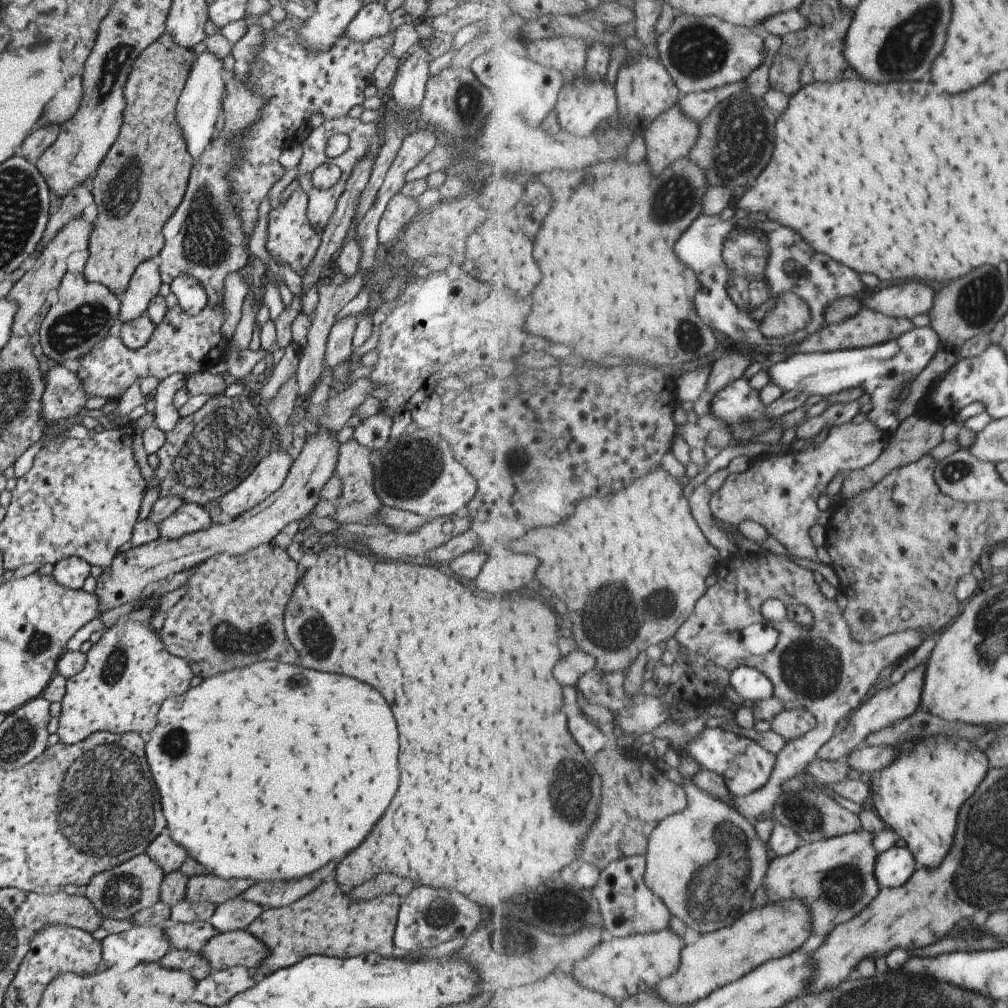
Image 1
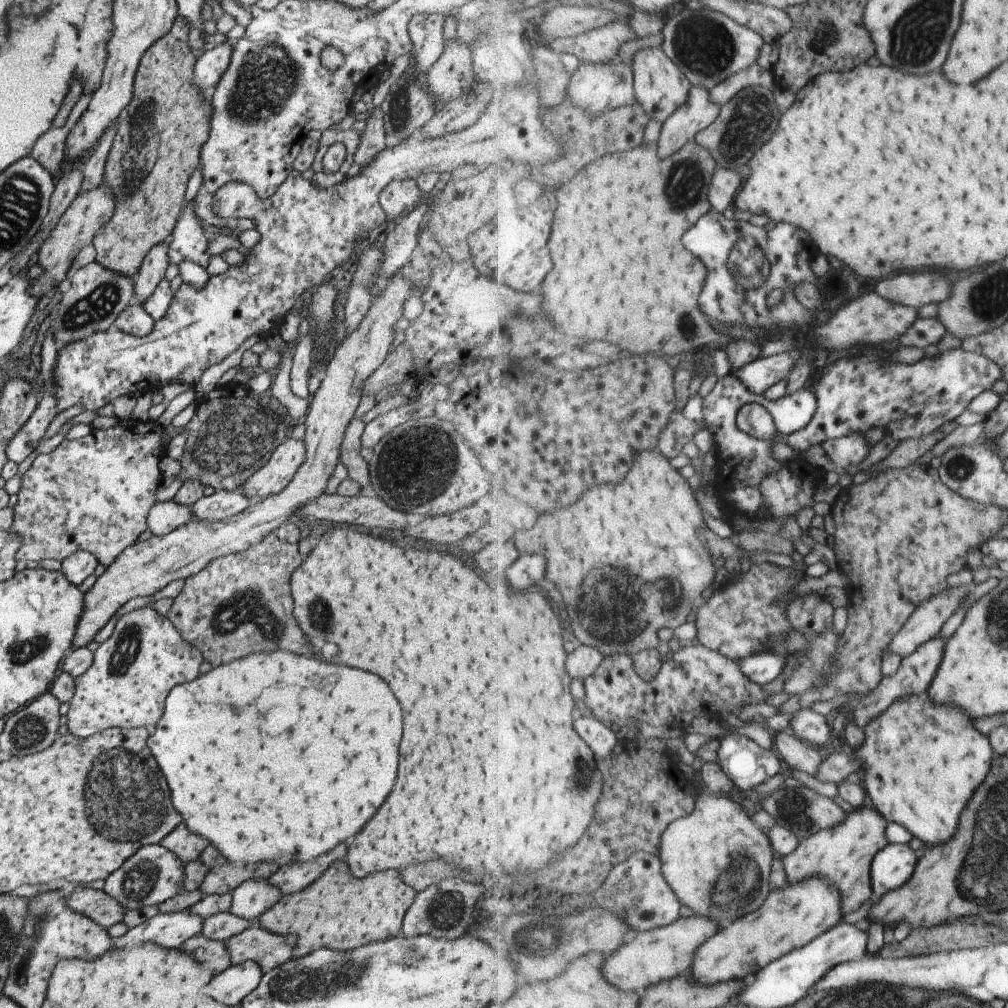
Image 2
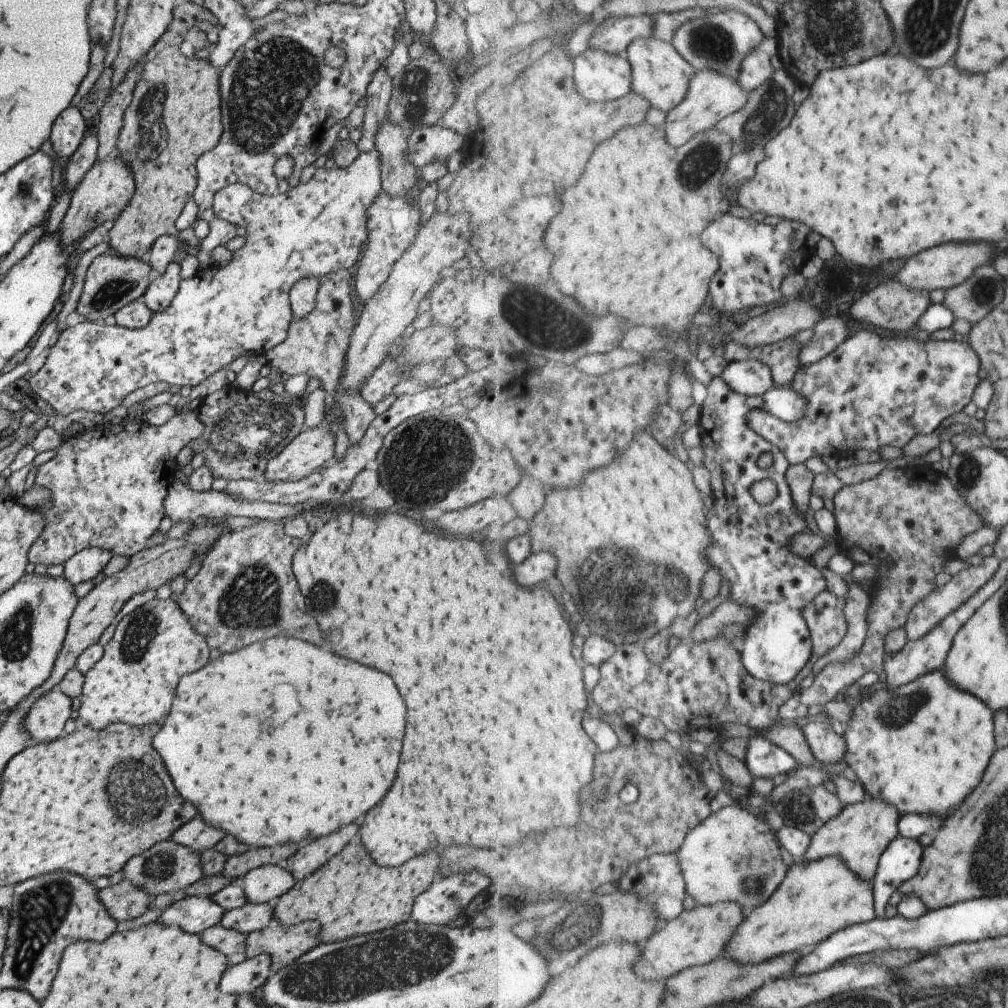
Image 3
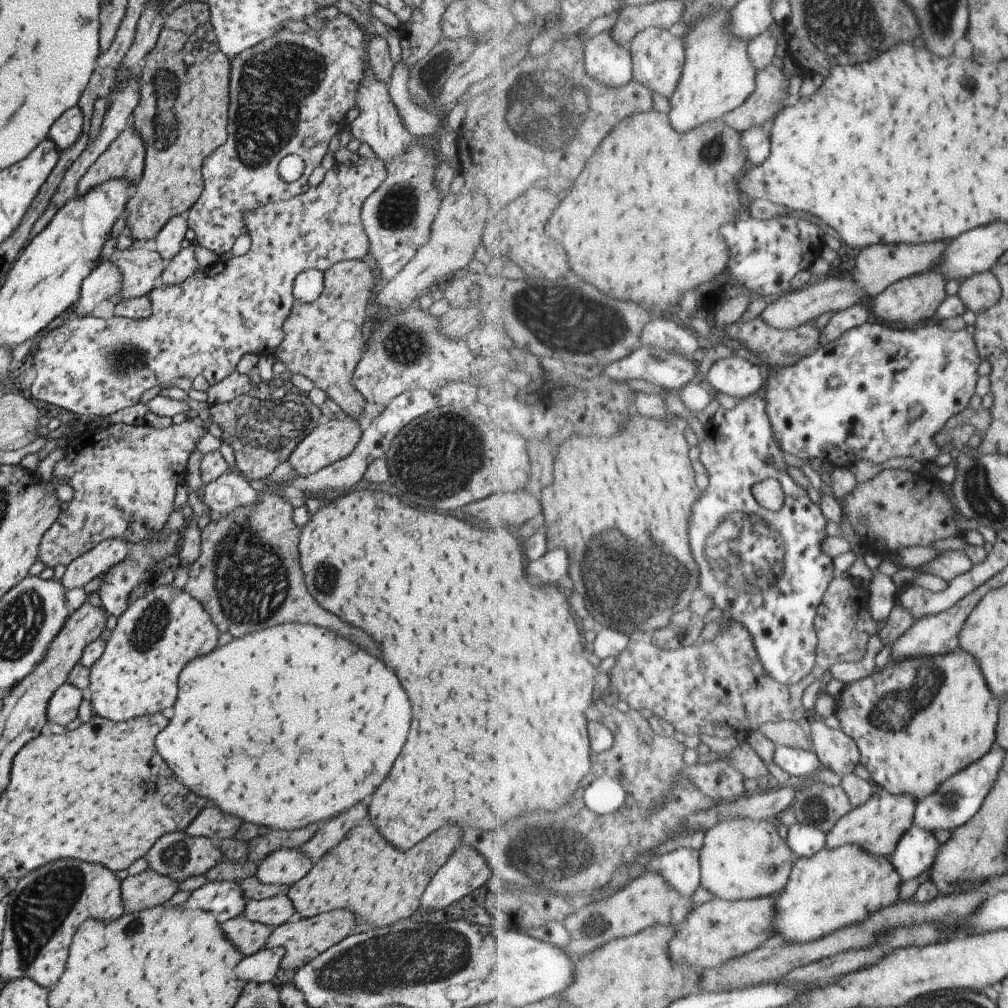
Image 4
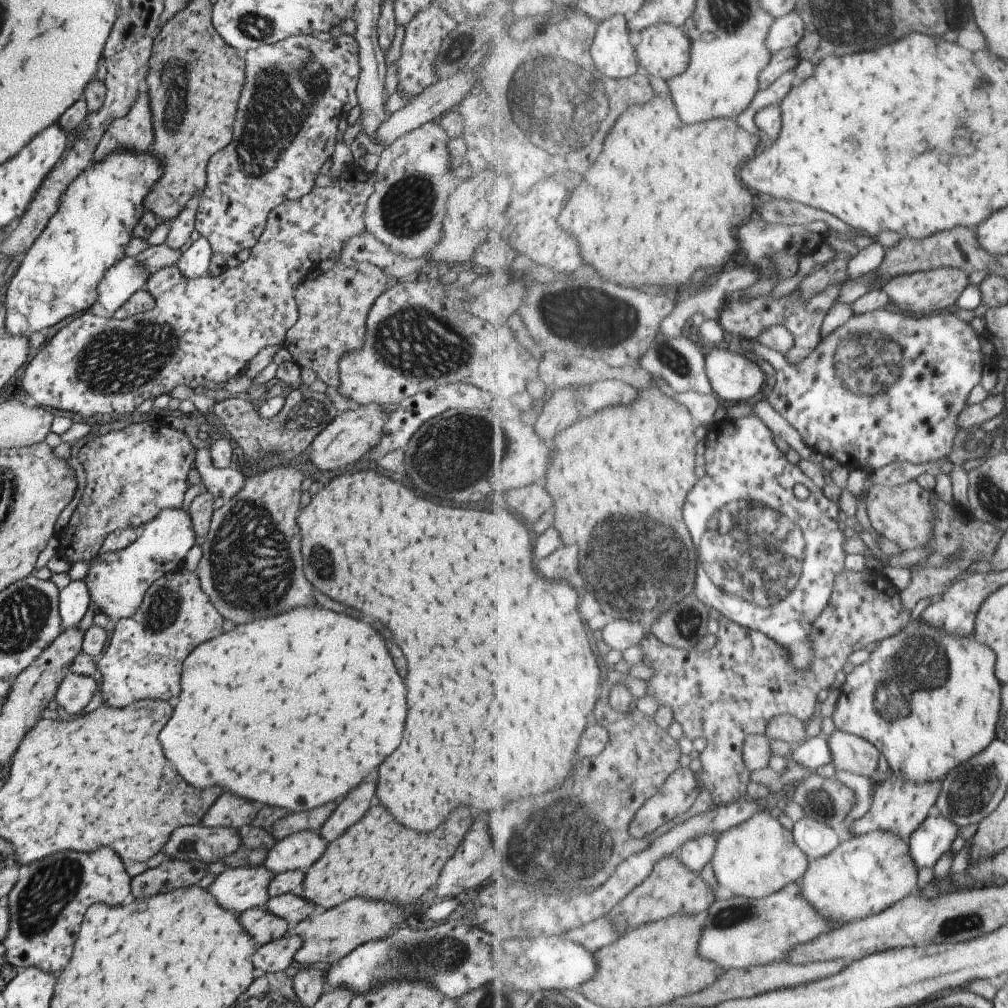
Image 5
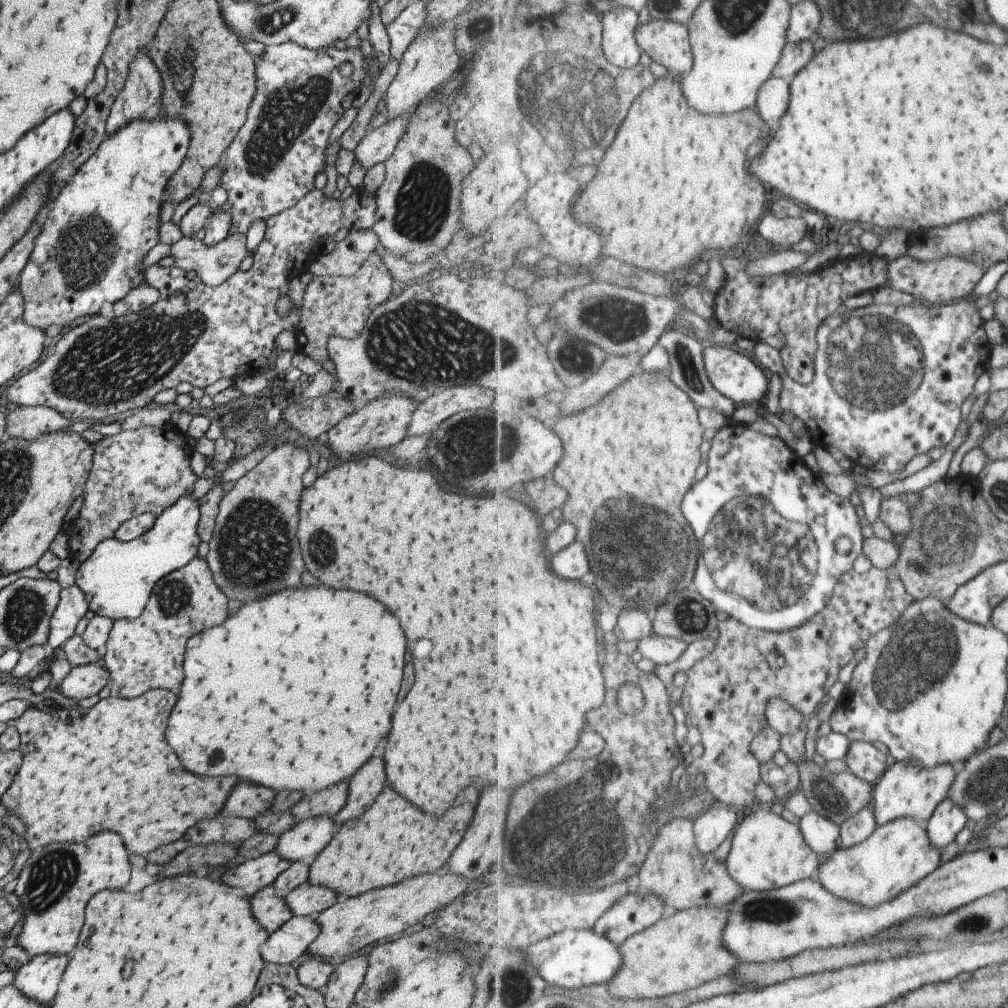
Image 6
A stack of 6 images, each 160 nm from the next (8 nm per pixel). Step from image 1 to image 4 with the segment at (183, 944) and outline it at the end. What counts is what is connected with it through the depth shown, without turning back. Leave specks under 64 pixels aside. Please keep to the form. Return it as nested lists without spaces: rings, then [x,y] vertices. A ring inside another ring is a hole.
[[[285,894],[281,896],[273,896],[257,901],[247,901],[243,912],[243,918],[247,918],[249,922],[259,922],[265,926],[271,926],[274,929],[286,921],[294,918],[294,910],[289,902],[289,898]]]

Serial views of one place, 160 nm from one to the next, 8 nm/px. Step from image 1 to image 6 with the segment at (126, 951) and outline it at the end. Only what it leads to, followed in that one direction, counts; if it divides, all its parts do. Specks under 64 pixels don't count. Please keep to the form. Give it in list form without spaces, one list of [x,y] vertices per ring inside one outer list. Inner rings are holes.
[[[274,850],[255,859],[248,859],[239,866],[231,867],[229,873],[219,879],[229,887],[239,888],[251,898],[255,893],[273,882],[290,866]]]

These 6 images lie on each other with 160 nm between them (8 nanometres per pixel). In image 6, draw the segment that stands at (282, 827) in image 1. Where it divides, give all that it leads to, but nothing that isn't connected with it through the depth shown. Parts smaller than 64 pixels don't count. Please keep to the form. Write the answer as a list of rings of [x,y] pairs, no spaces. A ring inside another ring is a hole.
[[[297,586],[273,592],[261,600],[242,604],[234,614],[228,615],[221,624],[207,628],[187,640],[182,663],[183,681],[179,686],[177,702],[167,720],[165,740],[177,754],[185,770],[199,776],[237,776],[241,780],[251,780],[253,784],[263,784],[275,790],[301,790],[315,792],[323,786],[335,784],[339,780],[349,780],[351,774],[373,754],[375,744],[389,732],[395,696],[401,684],[401,668],[405,654],[405,638],[397,618],[381,608],[377,600],[367,594],[351,590],[331,590],[325,586]]]

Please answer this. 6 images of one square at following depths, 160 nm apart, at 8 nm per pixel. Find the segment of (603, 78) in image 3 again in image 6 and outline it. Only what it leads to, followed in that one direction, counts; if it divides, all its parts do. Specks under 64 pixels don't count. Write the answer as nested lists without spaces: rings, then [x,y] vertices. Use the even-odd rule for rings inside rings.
[[[617,7],[599,14],[602,26],[602,48],[613,65],[633,68],[641,60],[641,45],[636,39],[639,14],[633,8]]]

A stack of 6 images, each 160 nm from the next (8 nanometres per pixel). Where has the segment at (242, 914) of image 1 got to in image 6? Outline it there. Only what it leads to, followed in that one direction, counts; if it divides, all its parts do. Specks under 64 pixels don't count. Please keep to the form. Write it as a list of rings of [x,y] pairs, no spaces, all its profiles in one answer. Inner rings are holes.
[[[326,815],[297,821],[279,836],[274,851],[290,864],[302,860],[309,862],[331,841],[335,829],[332,818]]]

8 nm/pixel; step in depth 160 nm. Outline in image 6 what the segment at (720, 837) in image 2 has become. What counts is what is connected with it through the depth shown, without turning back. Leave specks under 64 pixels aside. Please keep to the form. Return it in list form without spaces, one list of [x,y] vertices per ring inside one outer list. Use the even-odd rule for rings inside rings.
[[[766,806],[748,817],[742,817],[734,832],[726,861],[730,875],[744,886],[745,891],[755,892],[772,891],[814,878],[821,867],[821,856],[806,841],[799,824],[788,822]]]

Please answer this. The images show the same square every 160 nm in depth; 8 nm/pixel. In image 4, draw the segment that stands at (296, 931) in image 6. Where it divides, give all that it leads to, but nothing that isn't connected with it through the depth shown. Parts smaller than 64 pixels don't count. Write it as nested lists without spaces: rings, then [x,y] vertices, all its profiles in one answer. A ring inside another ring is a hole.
[[[263,947],[253,955],[244,957],[235,968],[233,974],[237,980],[262,984],[271,981],[279,969],[279,960],[283,958],[283,948]]]

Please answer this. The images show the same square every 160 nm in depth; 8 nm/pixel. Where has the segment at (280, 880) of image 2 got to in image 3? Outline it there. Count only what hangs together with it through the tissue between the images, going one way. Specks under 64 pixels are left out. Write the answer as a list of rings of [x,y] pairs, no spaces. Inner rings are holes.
[[[347,824],[347,826],[341,826],[341,830],[335,830],[335,834],[331,832],[323,838],[311,840],[309,844],[299,848],[303,852],[295,852],[293,856],[289,856],[283,867],[293,876],[293,880],[303,880],[309,874],[313,874],[317,866],[325,864],[329,856],[337,854],[355,836],[355,832],[357,832],[357,826]]]

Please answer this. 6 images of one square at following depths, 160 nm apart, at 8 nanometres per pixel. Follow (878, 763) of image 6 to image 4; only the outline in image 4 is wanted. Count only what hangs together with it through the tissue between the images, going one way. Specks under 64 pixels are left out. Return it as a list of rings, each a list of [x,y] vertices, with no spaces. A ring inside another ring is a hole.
[[[815,716],[811,717],[806,725],[814,751],[817,752],[824,770],[829,769],[839,776],[855,772],[861,760],[861,752],[855,740],[842,729],[829,728]]]

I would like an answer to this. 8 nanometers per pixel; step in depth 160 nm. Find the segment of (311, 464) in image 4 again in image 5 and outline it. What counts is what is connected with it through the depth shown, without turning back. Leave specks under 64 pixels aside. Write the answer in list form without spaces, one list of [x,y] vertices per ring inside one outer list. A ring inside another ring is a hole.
[[[375,403],[359,405],[352,411],[338,412],[312,440],[311,449],[307,448],[309,461],[319,470],[343,469],[347,464],[357,462],[367,450],[373,449],[380,441],[387,419],[388,414],[381,410],[381,405]]]

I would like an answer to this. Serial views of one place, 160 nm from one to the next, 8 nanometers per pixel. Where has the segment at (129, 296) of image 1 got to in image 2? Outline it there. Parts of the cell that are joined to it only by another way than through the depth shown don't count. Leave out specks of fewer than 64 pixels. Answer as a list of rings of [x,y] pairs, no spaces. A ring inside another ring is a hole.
[[[163,241],[151,247],[140,262],[134,276],[133,301],[139,305],[155,290],[168,264],[168,242]]]

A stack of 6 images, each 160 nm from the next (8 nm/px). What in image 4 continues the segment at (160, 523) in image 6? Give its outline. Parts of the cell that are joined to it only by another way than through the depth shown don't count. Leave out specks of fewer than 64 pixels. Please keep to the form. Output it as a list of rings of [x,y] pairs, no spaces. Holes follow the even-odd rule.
[[[174,531],[169,532],[167,536],[157,536],[157,533],[151,534],[147,540],[139,542],[139,544],[132,544],[129,547],[128,556],[122,562],[111,566],[101,576],[102,584],[96,593],[99,595],[101,607],[104,611],[109,613],[109,615],[119,617],[129,605],[131,590],[135,586],[139,586],[141,582],[147,584],[157,566],[161,565],[169,556],[176,556],[179,553],[177,542],[179,542],[179,536],[177,536],[177,531]]]

